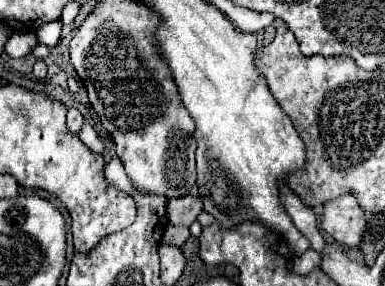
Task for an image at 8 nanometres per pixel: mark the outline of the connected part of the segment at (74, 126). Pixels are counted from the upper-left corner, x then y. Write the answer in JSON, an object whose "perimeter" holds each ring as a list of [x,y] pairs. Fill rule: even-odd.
{"perimeter":[[[70,108],[70,110],[68,110],[68,120],[66,120],[66,126],[68,126],[68,130],[70,130],[72,134],[78,134],[78,132],[80,132],[80,128],[82,128],[82,124],[84,124],[84,118],[82,118],[82,114],[80,114],[78,110]]]}

